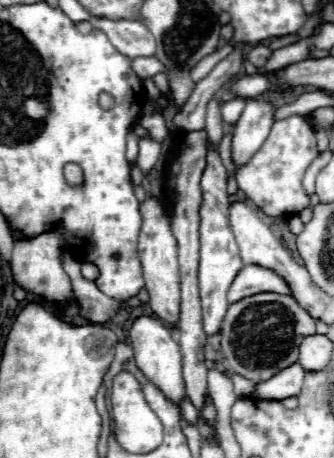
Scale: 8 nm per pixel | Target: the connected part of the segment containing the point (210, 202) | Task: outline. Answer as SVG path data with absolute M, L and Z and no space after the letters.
M210 149L208 153L208 169L204 171L202 181L202 193L204 203L200 207L200 269L198 269L198 281L200 281L200 299L202 299L202 325L206 335L216 335L220 331L222 319L228 311L228 299L226 293L234 281L234 277L244 267L238 245L234 241L234 235L228 225L228 173L224 165L220 163L218 151Z

